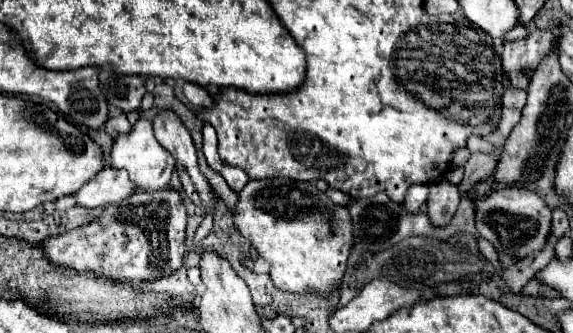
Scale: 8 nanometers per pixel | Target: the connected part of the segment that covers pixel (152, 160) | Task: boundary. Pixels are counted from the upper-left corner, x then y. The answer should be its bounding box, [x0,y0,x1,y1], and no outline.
[110,120,174,192]

